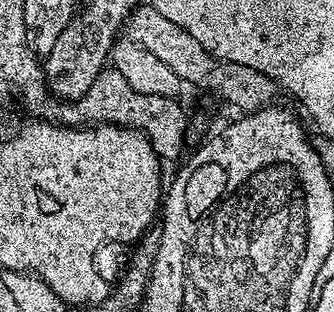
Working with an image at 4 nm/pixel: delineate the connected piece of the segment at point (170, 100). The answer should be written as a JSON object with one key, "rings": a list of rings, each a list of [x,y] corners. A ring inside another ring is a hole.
{"rings":[[[104,68],[94,79],[93,85],[78,100],[50,101],[36,104],[36,115],[49,124],[63,127],[86,127],[96,124],[117,124],[143,133],[162,161],[178,161],[184,155],[188,139],[188,113],[172,96],[141,94],[129,86],[125,77],[114,68]]]}

